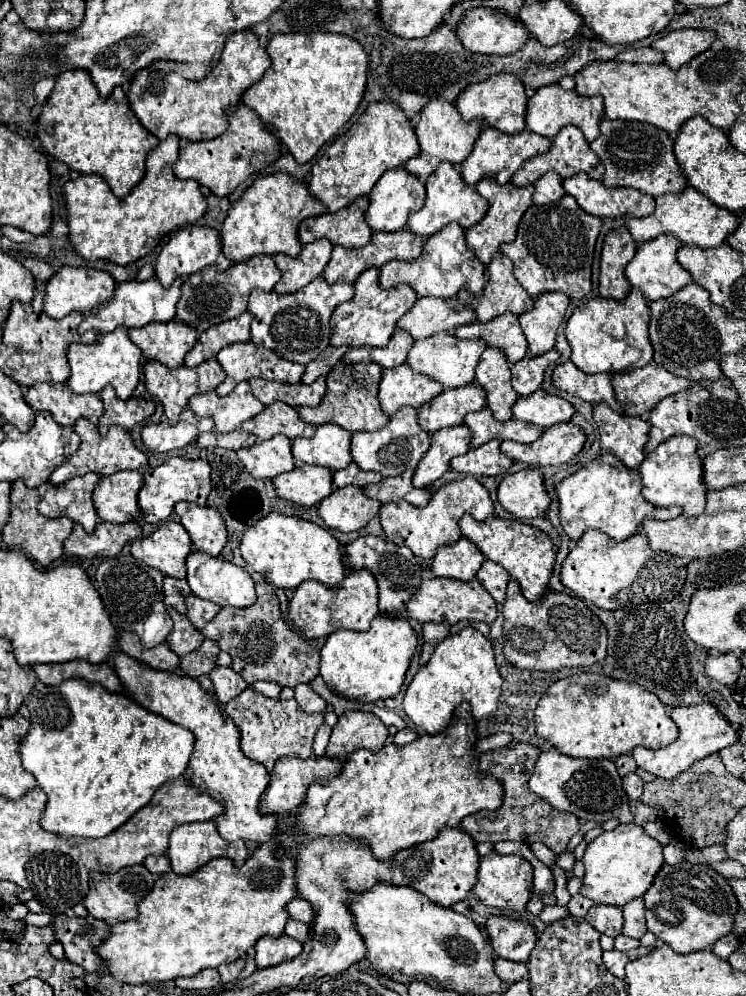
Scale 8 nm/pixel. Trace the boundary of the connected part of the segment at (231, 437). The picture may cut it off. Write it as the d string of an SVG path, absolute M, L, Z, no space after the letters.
M234 430L234 432L228 432L228 434L218 434L218 446L220 448L240 450L240 448L254 446L254 444L256 444L256 436L244 432L244 430Z

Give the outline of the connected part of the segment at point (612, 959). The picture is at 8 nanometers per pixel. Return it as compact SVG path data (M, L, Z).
M638 946L636 950L628 950L628 952L618 952L618 950L608 950L602 954L602 960L604 960L604 966L618 978L624 978L624 966L630 962L630 960L636 960L640 956L646 956L652 948L644 948L644 946Z

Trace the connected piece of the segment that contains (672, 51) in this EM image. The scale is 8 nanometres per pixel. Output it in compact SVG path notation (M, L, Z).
M688 28L688 30L670 32L668 36L656 40L652 48L660 50L664 54L664 62L676 70L688 60L692 60L696 54L702 54L704 50L708 50L714 40L716 40L714 30Z

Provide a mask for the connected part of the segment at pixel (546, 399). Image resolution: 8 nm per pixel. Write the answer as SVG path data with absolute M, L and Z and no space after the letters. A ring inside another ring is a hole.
M538 390L526 398L518 398L512 406L512 416L522 422L530 422L542 428L548 428L552 424L568 422L574 414L574 408L568 400L548 394L544 390Z

